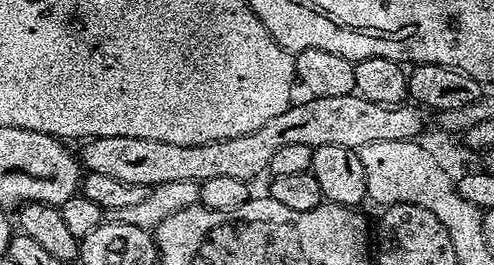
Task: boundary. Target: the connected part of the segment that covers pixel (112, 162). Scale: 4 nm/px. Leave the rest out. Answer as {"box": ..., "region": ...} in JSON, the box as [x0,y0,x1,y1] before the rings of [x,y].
{"box":[77,94,424,190],"region":[[[357,94],[342,96],[341,98],[303,98],[303,101],[292,103],[277,118],[272,118],[261,126],[261,130],[253,130],[253,134],[245,134],[241,138],[218,140],[209,144],[197,146],[177,146],[171,142],[157,142],[153,138],[129,138],[128,136],[92,136],[82,141],[83,149],[78,149],[77,159],[87,172],[106,174],[118,178],[121,182],[133,182],[145,186],[148,190],[155,190],[158,184],[191,184],[202,182],[209,178],[228,177],[241,178],[254,182],[262,172],[270,169],[273,157],[284,146],[345,146],[358,149],[369,146],[369,142],[401,142],[422,137],[424,109],[414,102],[402,104],[378,104],[369,102]]]}

